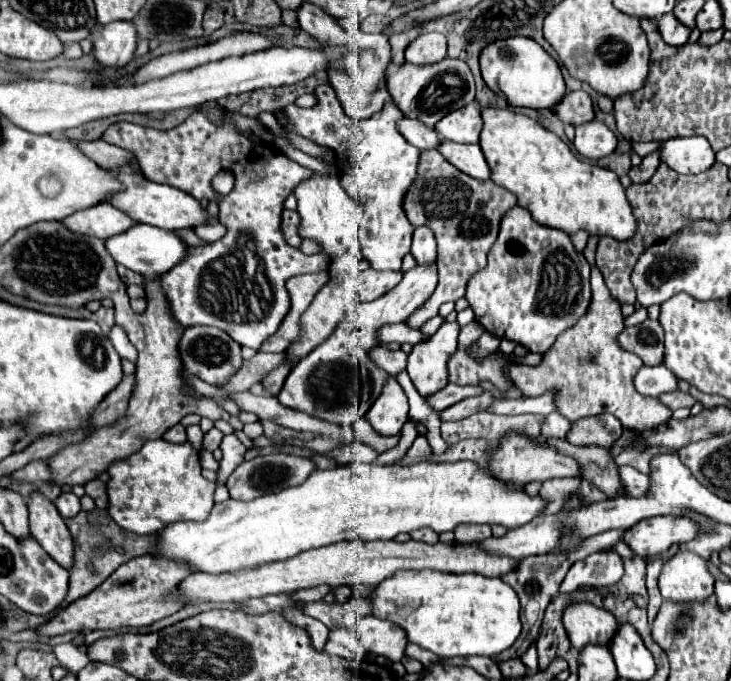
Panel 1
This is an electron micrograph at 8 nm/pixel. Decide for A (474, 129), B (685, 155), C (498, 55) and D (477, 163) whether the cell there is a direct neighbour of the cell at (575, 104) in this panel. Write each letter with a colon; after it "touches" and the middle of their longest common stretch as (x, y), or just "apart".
A: apart
B: apart
C: touches (560, 101)
D: apart

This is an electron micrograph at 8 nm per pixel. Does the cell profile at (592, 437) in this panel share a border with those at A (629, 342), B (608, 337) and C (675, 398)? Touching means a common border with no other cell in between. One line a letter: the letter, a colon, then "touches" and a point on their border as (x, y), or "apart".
A: apart
B: touches (601, 414)
C: apart

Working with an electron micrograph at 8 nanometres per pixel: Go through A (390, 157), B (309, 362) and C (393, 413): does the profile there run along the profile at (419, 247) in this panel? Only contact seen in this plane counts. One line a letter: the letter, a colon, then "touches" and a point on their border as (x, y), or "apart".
A: touches (411, 239)
B: touches (426, 262)
C: apart

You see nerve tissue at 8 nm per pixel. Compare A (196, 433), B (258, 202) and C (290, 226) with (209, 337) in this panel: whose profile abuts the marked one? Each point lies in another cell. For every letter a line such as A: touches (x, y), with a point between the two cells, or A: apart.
A: apart
B: touches (216, 328)
C: apart

